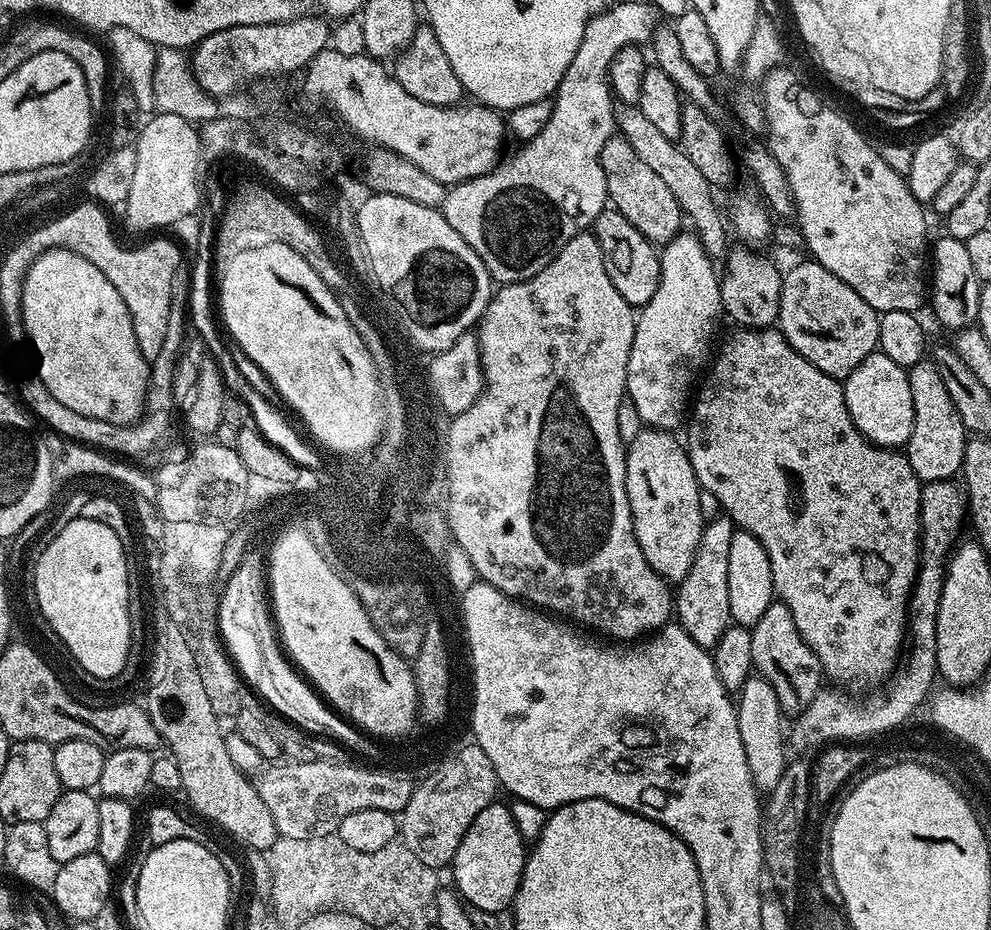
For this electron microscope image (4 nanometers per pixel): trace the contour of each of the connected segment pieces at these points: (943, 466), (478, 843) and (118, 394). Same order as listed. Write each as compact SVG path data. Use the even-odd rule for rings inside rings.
M931 359L918 361L907 373L910 398L914 398L914 430L906 445L910 466L924 484L953 479L960 471L969 439L962 418L958 410L954 410L954 402L950 402L950 394Z
M500 803L488 804L486 810L470 822L470 830L466 830L452 859L450 873L456 879L455 891L460 893L465 905L504 914L512 907L524 873L526 842L518 834L518 826L514 826L511 807Z
M52 248L37 258L25 275L25 284L22 286L20 321L24 323L26 339L36 343L42 350L44 373L59 400L72 400L72 404L76 408L88 408L88 410L90 408L112 408L112 414L128 416L138 406L139 400L148 392L150 362L144 357L142 350L138 350L138 338L134 338L130 310L126 310L126 302L122 302L122 294L118 294L118 290L114 290L114 282L110 282L110 278L106 278L106 274L102 274L102 270L98 270L98 266L94 266L94 262L88 262L86 258L82 258L82 254L69 248Z

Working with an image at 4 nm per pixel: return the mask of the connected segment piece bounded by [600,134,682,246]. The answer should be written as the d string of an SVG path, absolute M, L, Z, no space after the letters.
M620 134L612 135L602 148L600 161L606 174L611 207L618 209L651 244L663 246L681 235L682 211L678 199L674 198L666 183L638 158L626 138Z

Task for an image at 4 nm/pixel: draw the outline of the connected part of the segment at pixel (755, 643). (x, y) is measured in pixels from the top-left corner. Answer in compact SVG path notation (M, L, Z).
M779 602L768 607L766 614L762 614L762 618L751 625L750 631L753 669L763 680L770 682L770 686L774 686L774 694L778 694L781 711L792 718L799 716L822 691L822 673L814 650L810 650L802 634L798 634L798 626L794 626L794 617L790 610Z

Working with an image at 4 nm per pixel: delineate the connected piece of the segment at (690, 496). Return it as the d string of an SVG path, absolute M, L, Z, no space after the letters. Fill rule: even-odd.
M648 426L638 434L638 438L634 438L626 450L626 494L630 502L634 534L638 538L638 546L642 546L642 554L646 554L646 562L650 562L650 566L663 580L679 582L686 578L694 562L706 515L700 509L702 489L694 474L687 447L672 436L675 435L671 431Z

